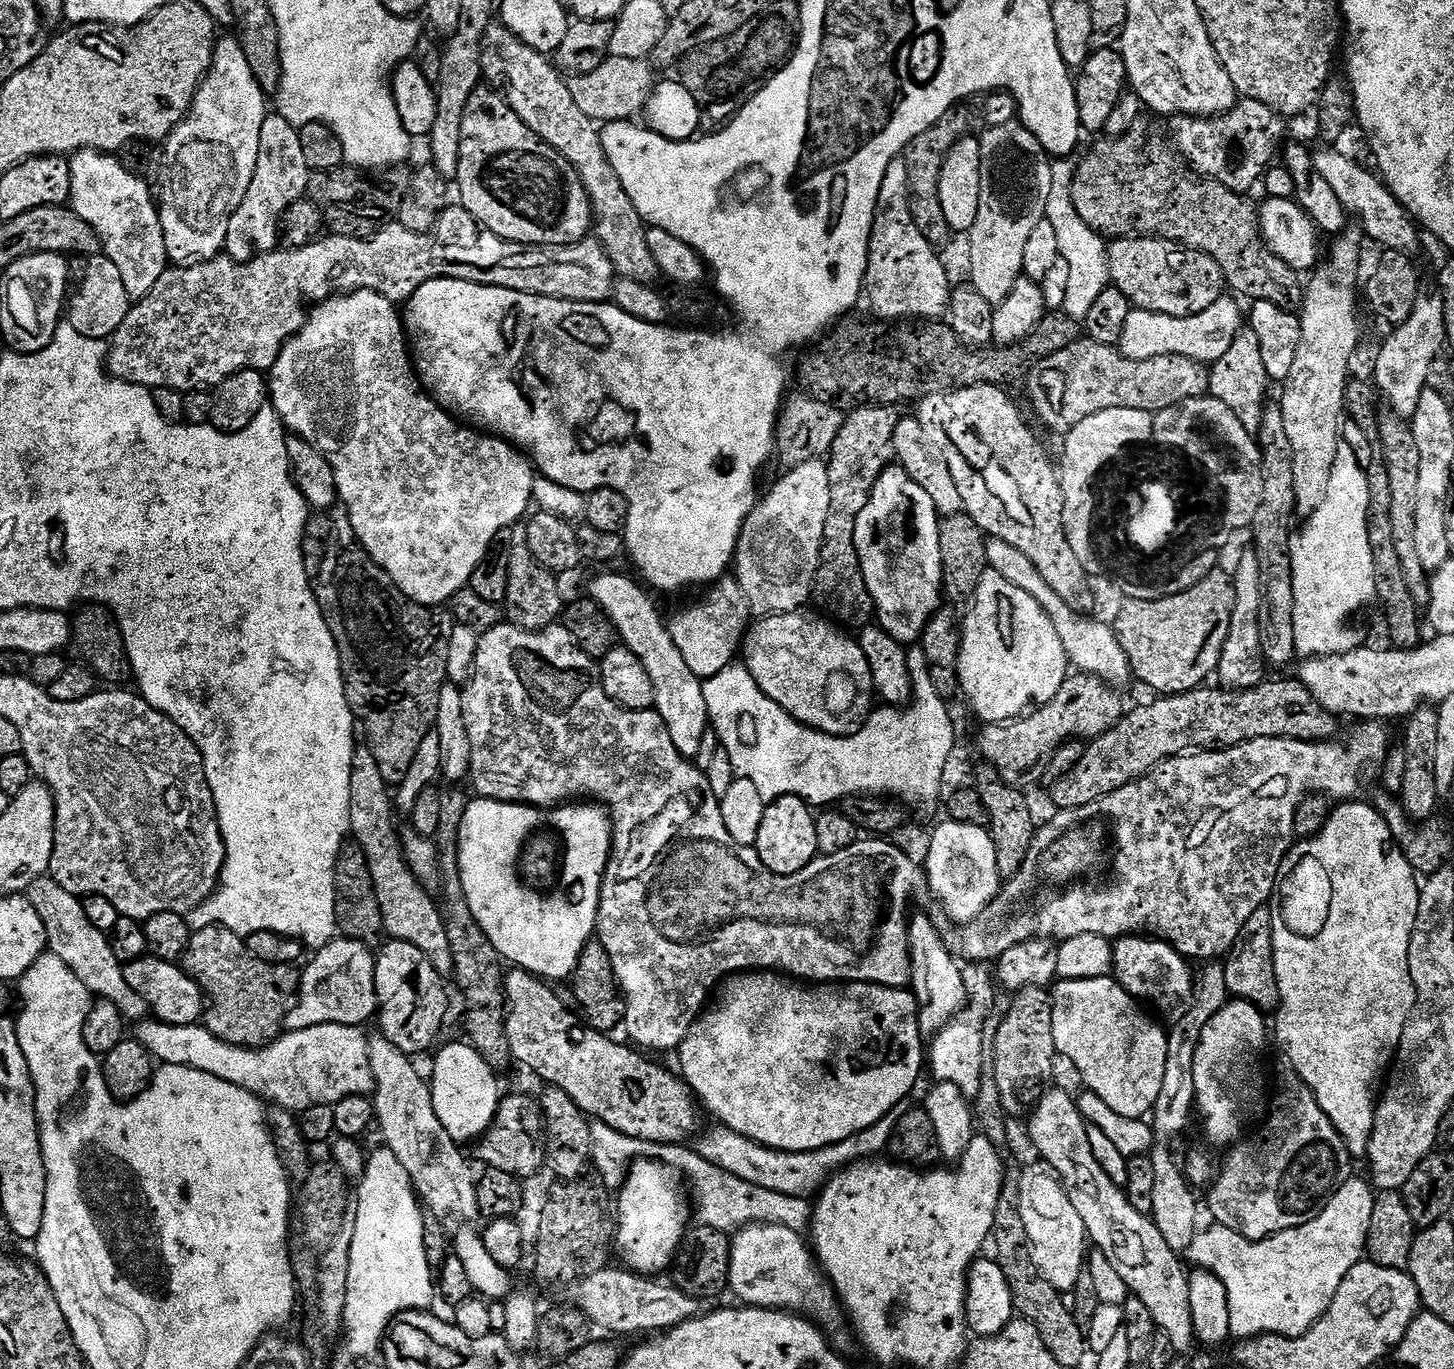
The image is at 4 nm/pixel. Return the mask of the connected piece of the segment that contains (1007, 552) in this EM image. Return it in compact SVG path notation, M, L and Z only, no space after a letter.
M989 539L986 546L986 558L991 571L1002 574L1006 582L1014 582L1018 590L1026 590L1026 594L1030 594L1030 598L1034 598L1034 602L1038 602L1038 606L1046 610L1050 622L1054 622L1054 630L1058 630L1058 638L1062 638L1062 646L1068 655L1068 663L1077 673L1097 676L1109 686L1121 686L1120 684L1133 679L1132 667L1118 642L1116 629L1111 623L1103 624L1100 620L1091 620L1093 618L1091 615L1075 612L1069 604L1062 602L1062 598L1058 598L1058 594L1050 590L1046 578L1038 574L1034 562L1030 562L1030 558L1022 554L1022 550L1014 550L1010 542Z

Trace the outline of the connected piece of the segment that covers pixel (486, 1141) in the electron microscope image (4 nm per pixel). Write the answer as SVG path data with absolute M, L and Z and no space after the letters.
M508 1096L500 1101L496 1117L487 1132L475 1141L476 1156L482 1165L497 1168L506 1174L526 1182L532 1176L541 1175L546 1164L546 1137L544 1134L544 1112L540 1101L533 1096Z

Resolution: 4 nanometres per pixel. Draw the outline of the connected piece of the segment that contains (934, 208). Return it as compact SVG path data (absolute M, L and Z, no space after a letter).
M969 98L960 101L930 130L922 130L918 138L914 138L902 153L906 162L906 170L910 173L910 214L914 214L914 226L918 226L922 238L930 242L930 246L937 250L944 250L948 239L954 236L950 222L946 222L946 214L942 210L942 198L938 198L938 178L942 178L942 162L946 162L946 154L954 147L963 136L979 137L989 127L988 104L984 98Z

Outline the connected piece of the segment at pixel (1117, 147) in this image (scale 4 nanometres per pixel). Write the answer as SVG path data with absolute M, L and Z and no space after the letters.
M1147 118L1134 122L1130 130L1120 137L1100 139L1085 154L1084 161L1076 164L1072 179L1074 210L1078 210L1078 218L1082 218L1086 226L1105 238L1160 237L1184 244L1209 255L1221 268L1225 285L1229 289L1232 287L1231 291L1237 297L1245 296L1248 302L1274 302L1274 306L1289 310L1299 309L1303 305L1306 288L1301 273L1295 272L1289 264L1282 262L1282 258L1278 258L1278 254L1266 247L1264 237L1260 235L1257 205L1252 205L1247 195L1222 186L1214 178L1192 171L1184 157L1165 137L1164 141L1156 133L1155 126Z

